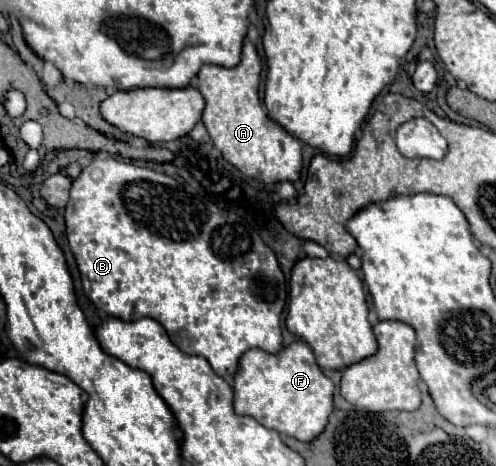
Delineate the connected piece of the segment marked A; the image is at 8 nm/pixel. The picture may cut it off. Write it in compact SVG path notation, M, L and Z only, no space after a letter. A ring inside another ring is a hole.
M249 39L243 41L243 57L239 65L231 69L203 65L197 73L197 87L205 97L203 123L221 155L247 177L259 179L263 183L297 181L303 163L301 143L281 125L271 121L267 111L263 111L259 101L259 79L261 57Z

